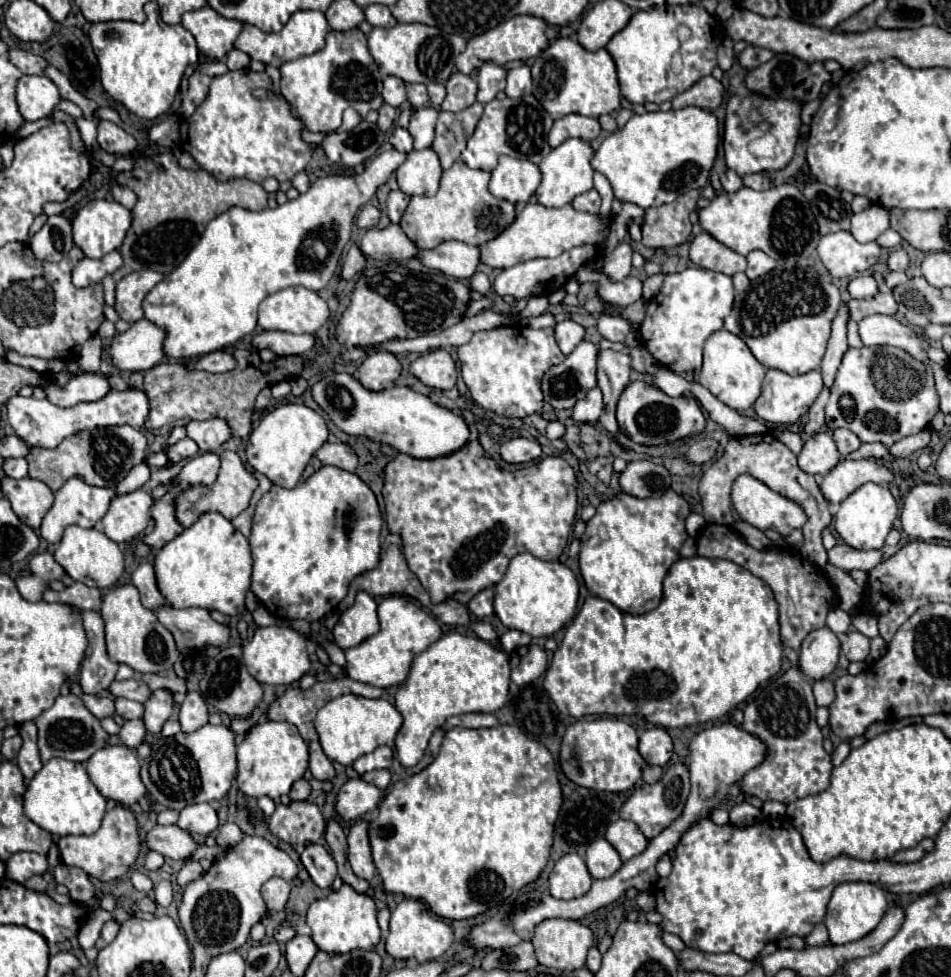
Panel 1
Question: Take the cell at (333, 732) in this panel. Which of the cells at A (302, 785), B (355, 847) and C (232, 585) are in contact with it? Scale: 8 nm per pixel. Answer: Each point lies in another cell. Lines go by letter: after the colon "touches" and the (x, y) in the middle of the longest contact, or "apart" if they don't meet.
A: apart
B: apart
C: apart

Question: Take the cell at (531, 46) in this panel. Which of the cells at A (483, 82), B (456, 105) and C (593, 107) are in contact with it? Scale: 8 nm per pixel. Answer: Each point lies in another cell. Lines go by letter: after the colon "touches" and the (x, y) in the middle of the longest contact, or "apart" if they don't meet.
A: touches (492, 63)
B: touches (462, 72)
C: touches (541, 53)

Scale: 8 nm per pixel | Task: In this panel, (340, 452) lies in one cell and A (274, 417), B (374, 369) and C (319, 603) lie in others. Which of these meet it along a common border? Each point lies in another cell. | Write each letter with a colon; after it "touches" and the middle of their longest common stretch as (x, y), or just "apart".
A: touches (321, 445)
B: apart
C: touches (339, 467)

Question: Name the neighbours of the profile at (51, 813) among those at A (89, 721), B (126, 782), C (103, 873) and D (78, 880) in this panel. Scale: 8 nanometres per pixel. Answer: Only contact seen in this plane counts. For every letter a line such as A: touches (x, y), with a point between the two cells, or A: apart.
A: touches (64, 759)
B: touches (94, 784)
C: touches (86, 834)
D: apart

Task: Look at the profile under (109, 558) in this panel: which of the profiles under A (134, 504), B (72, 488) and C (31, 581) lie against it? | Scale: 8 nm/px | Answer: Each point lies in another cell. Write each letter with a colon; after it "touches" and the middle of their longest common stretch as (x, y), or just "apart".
A: touches (110, 538)
B: touches (76, 525)
C: touches (57, 561)

